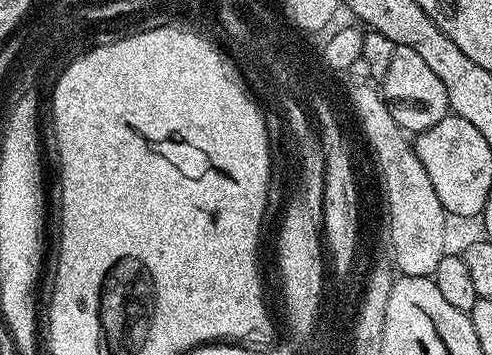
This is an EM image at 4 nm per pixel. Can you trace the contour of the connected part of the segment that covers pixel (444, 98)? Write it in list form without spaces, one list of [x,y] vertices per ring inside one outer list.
[[[393,47],[391,64],[387,68],[386,75],[379,79],[379,94],[384,99],[395,124],[402,131],[410,132],[409,130],[413,130],[414,135],[419,135],[433,125],[438,124],[450,113],[449,97],[447,96],[447,88],[443,88],[443,80],[439,80],[439,76],[435,76],[434,70],[423,61],[423,56],[419,56],[419,52],[415,52],[415,48]]]

